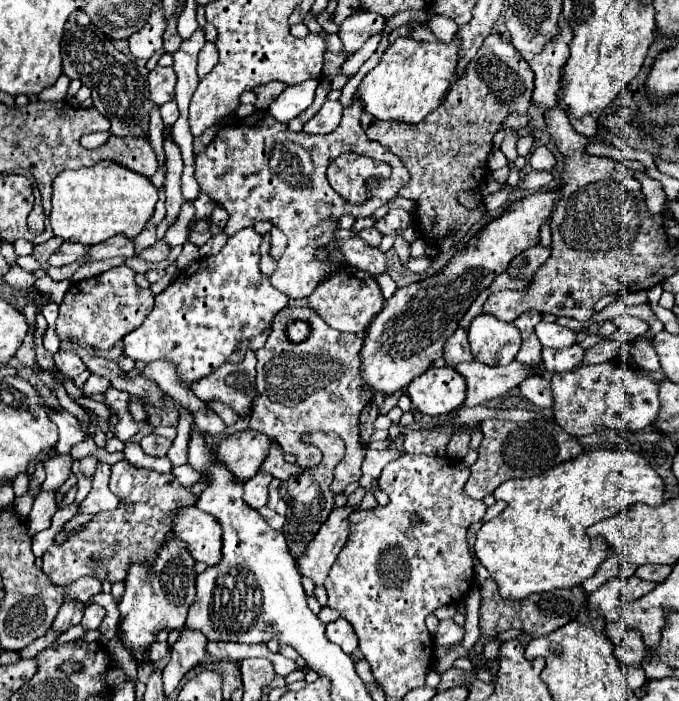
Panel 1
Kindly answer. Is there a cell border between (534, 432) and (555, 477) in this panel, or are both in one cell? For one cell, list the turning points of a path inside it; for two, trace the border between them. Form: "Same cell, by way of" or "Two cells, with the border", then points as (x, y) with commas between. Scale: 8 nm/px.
Two cells, with the border (513, 479), (531, 478), (544, 474), (544, 472), (558, 464), (563, 464), (568, 462), (568, 460), (581, 456), (581, 453), (586, 449)

